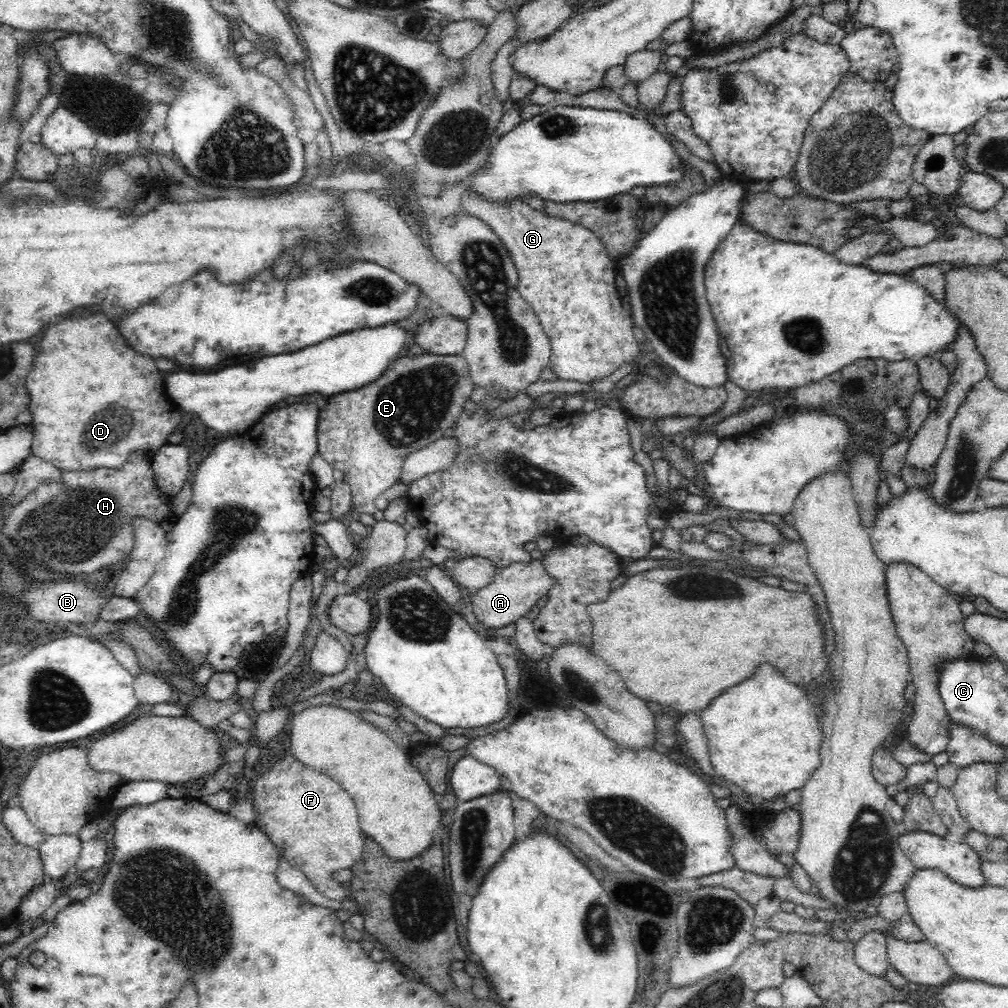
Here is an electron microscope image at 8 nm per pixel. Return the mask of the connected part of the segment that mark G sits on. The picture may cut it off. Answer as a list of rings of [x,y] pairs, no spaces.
[[[462,190],[460,212],[479,218],[494,233],[500,234],[500,238],[504,238],[504,249],[511,255],[518,273],[517,289],[533,309],[534,315],[539,318],[551,341],[549,369],[559,380],[594,384],[596,380],[612,376],[624,363],[633,365],[636,362],[640,348],[632,333],[627,283],[617,269],[615,259],[608,254],[604,243],[591,230],[581,224],[550,216],[528,204],[520,206],[520,202],[516,202],[516,206],[508,206],[508,210],[500,210],[500,205],[495,204],[495,200],[480,197],[480,194],[471,190]]]

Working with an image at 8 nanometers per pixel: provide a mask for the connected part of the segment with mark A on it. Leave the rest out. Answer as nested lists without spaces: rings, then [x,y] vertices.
[[[542,558],[512,563],[503,567],[488,586],[480,589],[478,596],[474,596],[472,608],[479,622],[486,628],[502,628],[514,623],[520,616],[528,614],[532,606],[552,588],[554,583],[555,580],[545,572]]]

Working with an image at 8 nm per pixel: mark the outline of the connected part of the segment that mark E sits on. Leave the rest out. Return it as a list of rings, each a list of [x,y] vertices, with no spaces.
[[[424,352],[422,354],[416,354],[413,356],[398,357],[388,368],[384,374],[380,376],[375,382],[364,386],[363,388],[349,391],[348,393],[332,394],[331,398],[327,399],[324,406],[319,411],[319,423],[317,426],[318,436],[318,453],[324,458],[332,468],[340,470],[344,474],[344,480],[350,485],[352,491],[352,504],[356,514],[373,514],[377,509],[373,506],[374,500],[377,496],[380,496],[382,492],[392,488],[394,484],[400,480],[402,467],[407,456],[410,456],[413,452],[423,449],[426,446],[432,444],[440,438],[444,438],[448,432],[448,429],[455,425],[456,418],[459,418],[461,411],[464,410],[466,402],[470,399],[474,390],[473,381],[471,380],[470,370],[465,358],[460,355],[454,356],[442,356],[440,354],[430,354]]]

